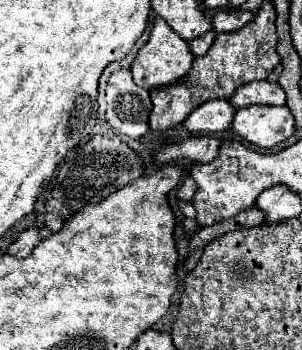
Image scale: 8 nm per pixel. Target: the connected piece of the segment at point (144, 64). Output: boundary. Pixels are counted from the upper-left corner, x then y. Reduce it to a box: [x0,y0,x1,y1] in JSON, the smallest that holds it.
[131,18,193,90]

